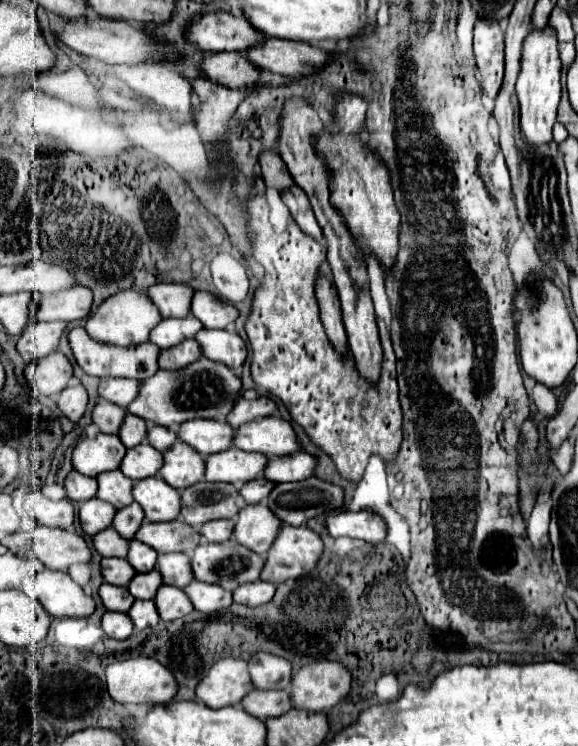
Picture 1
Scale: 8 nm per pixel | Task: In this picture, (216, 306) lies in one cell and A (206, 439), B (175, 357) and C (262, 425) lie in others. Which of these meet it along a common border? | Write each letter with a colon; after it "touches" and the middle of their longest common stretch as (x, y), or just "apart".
A: apart
B: apart
C: apart

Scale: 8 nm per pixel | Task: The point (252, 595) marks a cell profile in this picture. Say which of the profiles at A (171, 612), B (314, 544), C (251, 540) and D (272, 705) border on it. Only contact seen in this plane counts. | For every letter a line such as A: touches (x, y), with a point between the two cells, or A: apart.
A: apart
B: touches (267, 581)
C: apart
D: apart

